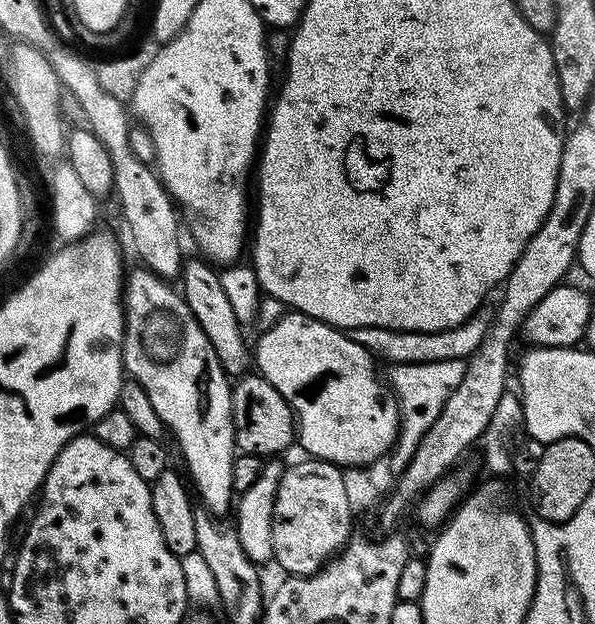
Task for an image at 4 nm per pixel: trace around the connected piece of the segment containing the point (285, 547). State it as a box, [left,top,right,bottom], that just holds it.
[273,460,355,577]

